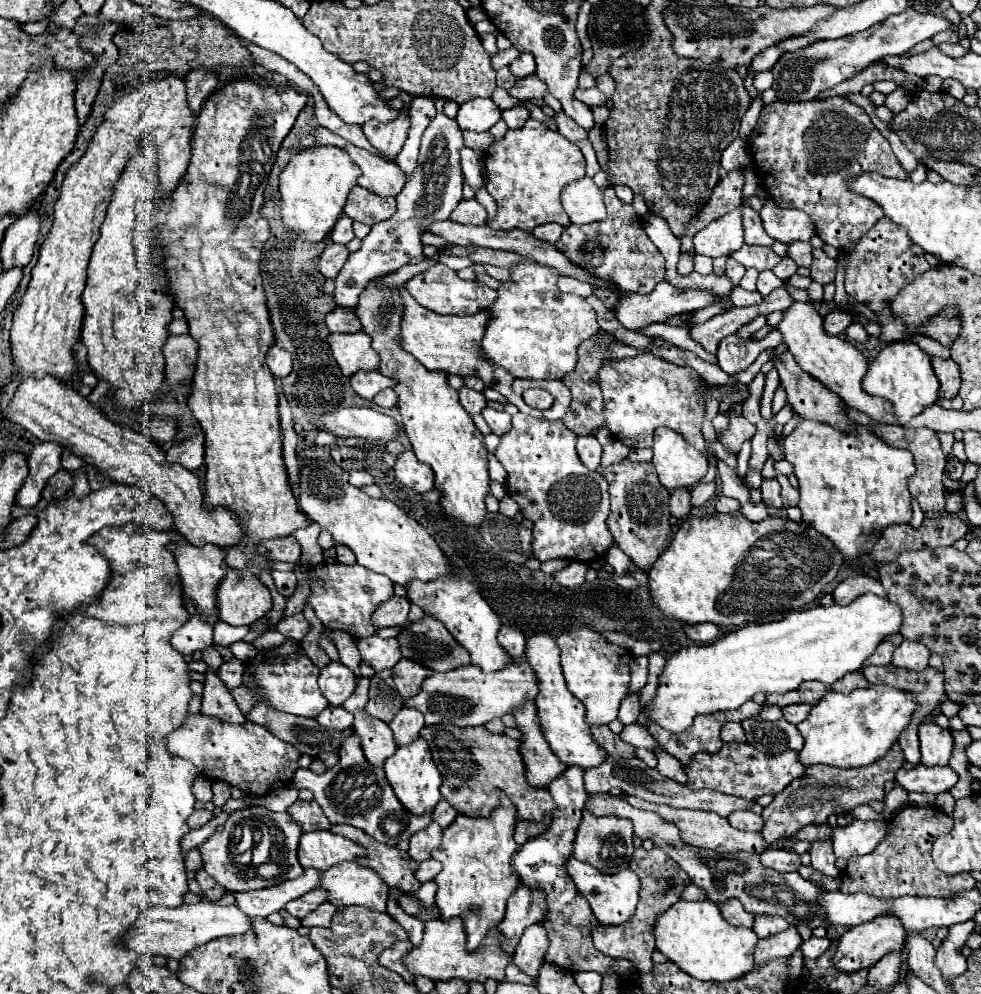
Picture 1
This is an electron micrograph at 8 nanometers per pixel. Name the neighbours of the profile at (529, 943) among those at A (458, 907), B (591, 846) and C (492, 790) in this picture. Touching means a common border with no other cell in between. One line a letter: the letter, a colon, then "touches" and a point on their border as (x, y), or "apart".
A: apart
B: apart
C: apart

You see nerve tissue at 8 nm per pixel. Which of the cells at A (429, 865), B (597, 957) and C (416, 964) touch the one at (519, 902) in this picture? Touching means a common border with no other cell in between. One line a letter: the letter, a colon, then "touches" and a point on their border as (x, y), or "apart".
A: apart
B: touches (543, 894)
C: touches (502, 947)

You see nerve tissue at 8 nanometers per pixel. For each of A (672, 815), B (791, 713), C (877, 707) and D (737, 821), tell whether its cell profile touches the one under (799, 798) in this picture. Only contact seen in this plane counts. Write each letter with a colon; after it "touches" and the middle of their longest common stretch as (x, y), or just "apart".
A: touches (764, 838)
B: apart
C: touches (853, 767)
D: touches (763, 823)

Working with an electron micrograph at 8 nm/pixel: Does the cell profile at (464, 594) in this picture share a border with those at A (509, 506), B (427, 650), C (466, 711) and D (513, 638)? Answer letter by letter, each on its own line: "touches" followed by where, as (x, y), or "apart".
A: apart
B: touches (451, 635)
C: touches (491, 671)
D: touches (502, 646)

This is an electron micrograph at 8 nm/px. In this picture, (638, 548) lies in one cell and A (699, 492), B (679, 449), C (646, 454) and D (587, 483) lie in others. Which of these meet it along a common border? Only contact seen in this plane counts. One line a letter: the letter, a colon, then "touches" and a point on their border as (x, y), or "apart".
A: apart
B: touches (658, 478)
C: touches (637, 461)
D: touches (609, 506)

